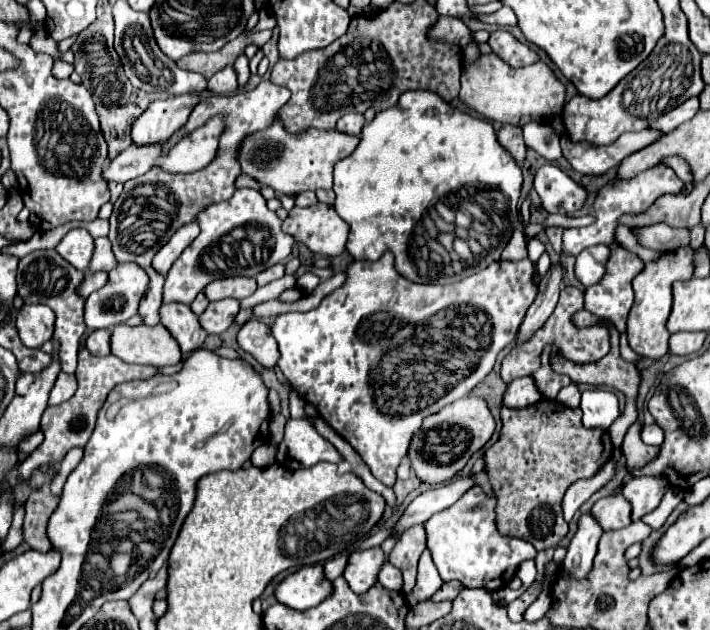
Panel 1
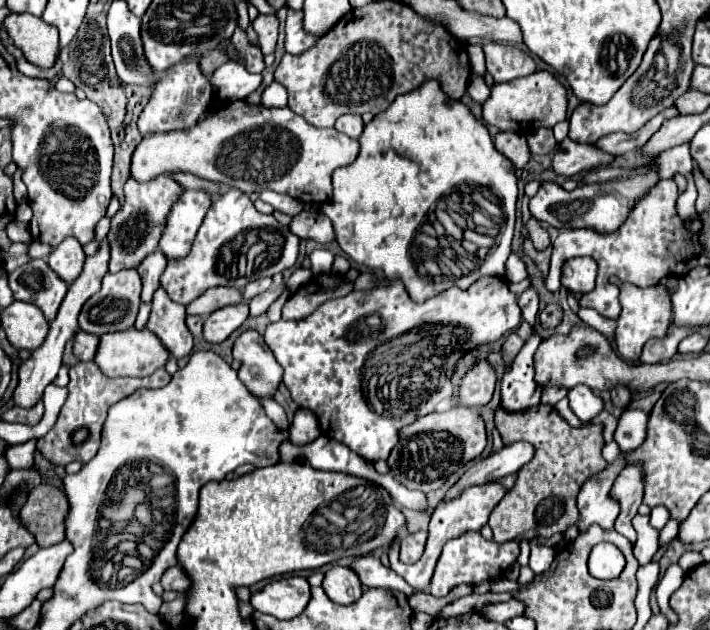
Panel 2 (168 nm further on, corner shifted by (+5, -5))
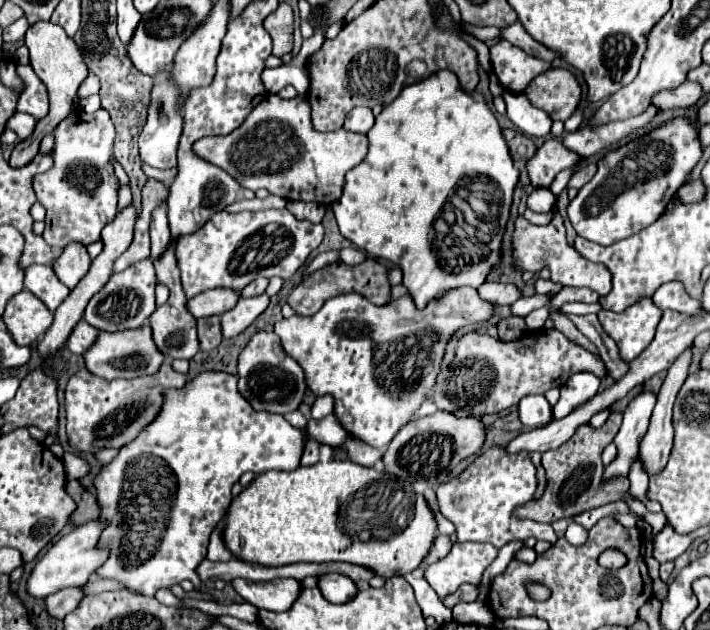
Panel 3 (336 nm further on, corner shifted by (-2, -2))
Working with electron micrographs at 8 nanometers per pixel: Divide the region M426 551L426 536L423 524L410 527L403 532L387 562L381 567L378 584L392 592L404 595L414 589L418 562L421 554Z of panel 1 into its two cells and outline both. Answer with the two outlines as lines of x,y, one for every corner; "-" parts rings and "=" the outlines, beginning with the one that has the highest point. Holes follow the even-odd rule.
421,524
410,527
409,530
403,532
391,554
388,555
388,561
397,567
397,570
401,570
403,577
402,593
404,595
414,589
419,558
425,551
426,536
423,524
=
387,560
378,576
378,584
392,592
402,592
403,590
403,577
401,570
397,570
391,562

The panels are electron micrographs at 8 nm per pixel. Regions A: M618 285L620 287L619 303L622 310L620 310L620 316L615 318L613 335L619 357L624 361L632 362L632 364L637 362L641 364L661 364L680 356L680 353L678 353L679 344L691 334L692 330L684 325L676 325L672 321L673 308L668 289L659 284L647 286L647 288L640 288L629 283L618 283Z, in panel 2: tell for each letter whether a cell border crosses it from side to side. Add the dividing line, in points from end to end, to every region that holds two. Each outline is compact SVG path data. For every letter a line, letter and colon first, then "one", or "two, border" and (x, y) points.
A: two, border (671, 319), (662, 335), (653, 336), (642, 347), (638, 361)

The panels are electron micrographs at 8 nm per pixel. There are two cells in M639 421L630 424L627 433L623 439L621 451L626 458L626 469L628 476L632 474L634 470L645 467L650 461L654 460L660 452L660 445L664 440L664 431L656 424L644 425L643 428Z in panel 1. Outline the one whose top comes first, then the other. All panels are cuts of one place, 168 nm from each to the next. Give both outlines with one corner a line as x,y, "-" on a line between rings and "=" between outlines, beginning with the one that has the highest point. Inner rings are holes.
639,421
630,424
623,439
621,451
626,458
626,469
628,476
634,470
645,467
650,461
654,460
660,452
660,446
648,445
643,443
640,437
642,427
=
656,424
644,425
640,437
643,440
643,443
660,446
664,440
664,431

